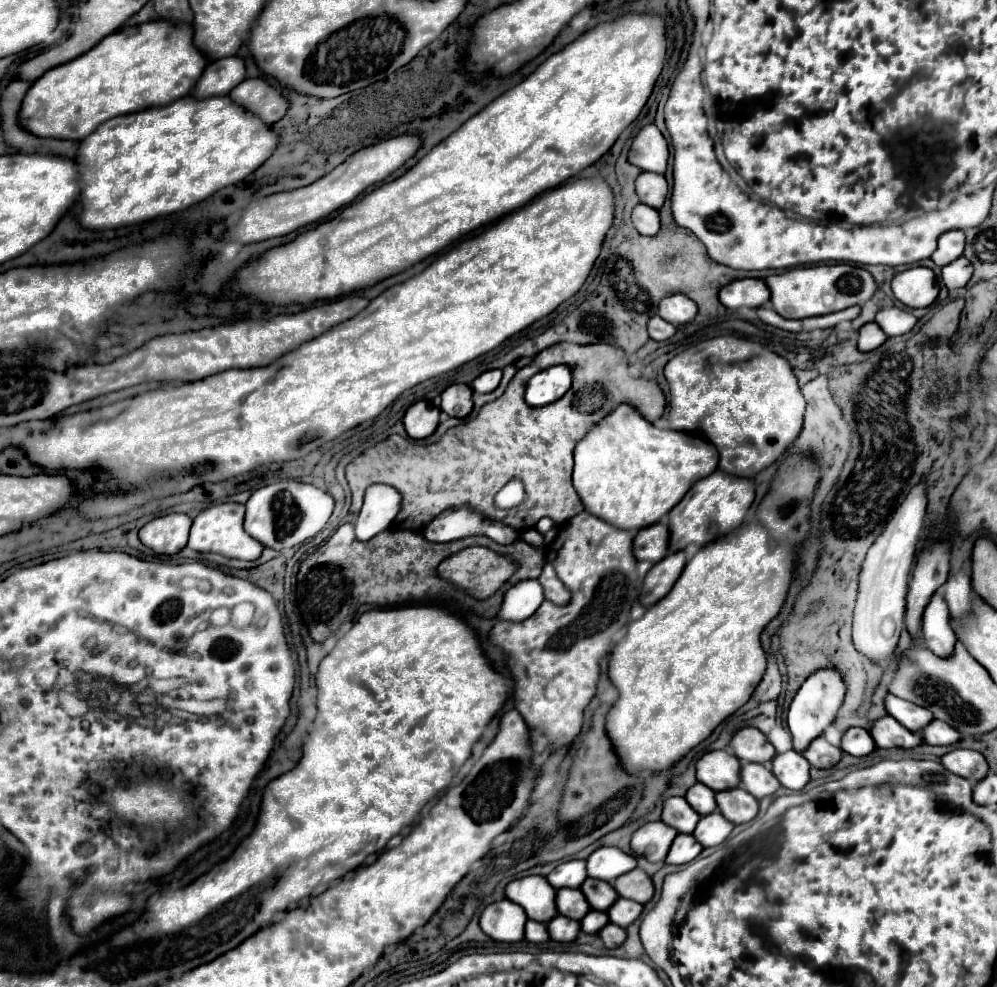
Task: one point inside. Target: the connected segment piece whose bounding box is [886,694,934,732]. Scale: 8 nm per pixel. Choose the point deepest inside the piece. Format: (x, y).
(915, 718)

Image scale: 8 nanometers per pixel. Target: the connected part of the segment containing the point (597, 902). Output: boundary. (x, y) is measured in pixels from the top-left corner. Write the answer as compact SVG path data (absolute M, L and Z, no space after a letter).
M586 878L584 884L580 886L580 890L584 892L586 900L590 902L590 906L594 910L602 910L606 912L616 900L618 900L618 894L616 890L604 882L604 880L594 880L594 878Z

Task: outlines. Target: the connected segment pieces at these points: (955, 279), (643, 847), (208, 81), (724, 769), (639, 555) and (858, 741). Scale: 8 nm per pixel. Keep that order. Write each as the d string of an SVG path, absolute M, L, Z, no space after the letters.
M960 256L958 260L954 260L952 264L942 268L942 278L944 278L944 284L948 286L948 290L956 290L956 288L962 288L968 284L972 272L974 272L972 264L964 256Z
M648 822L634 832L632 850L650 862L662 862L676 834L678 832L664 822Z
M238 56L218 58L208 64L204 74L200 76L196 88L192 90L194 98L206 98L206 96L222 96L228 94L236 84L244 80L244 60Z
M726 750L706 752L696 764L698 782L714 792L740 786L740 760Z
M652 524L648 528L638 530L632 542L632 554L638 562L648 560L652 564L660 562L668 554L668 526Z
M850 728L844 734L840 748L844 752L852 754L852 756L868 756L870 752L876 750L876 742L872 740L868 730L864 730L864 728Z

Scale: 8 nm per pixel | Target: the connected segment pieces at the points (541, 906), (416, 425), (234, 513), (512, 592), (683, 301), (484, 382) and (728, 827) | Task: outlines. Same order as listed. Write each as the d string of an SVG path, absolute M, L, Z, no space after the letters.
M526 876L506 886L506 898L520 904L530 920L548 923L556 912L556 890L542 876Z
M426 400L412 404L404 414L404 428L408 436L416 440L422 440L434 434L434 430L438 428L438 422L440 422L440 408L436 408Z
M226 502L226 504L218 504L212 508L202 510L192 524L190 530L190 540L188 540L188 548L196 550L196 552L212 552L212 554L220 554L226 558L238 558L238 560L256 560L264 546L258 544L256 540L252 540L244 528L244 506L236 504L236 502Z
M538 580L518 582L504 594L496 620L522 622L528 616L532 616L542 602L544 602L544 594L542 594L542 586L538 584Z
M674 294L674 296L668 296L664 298L660 304L658 304L658 314L666 320L666 322L672 322L674 326L682 326L682 324L688 324L696 318L698 314L698 306L694 300L690 300L688 296L684 294Z
M488 370L484 372L482 376L478 376L474 382L472 382L472 390L474 392L480 392L480 394L488 394L488 392L494 392L498 388L502 380L502 370Z
M716 810L708 816L702 816L692 834L704 848L710 848L710 846L720 846L730 836L732 828L734 824Z

